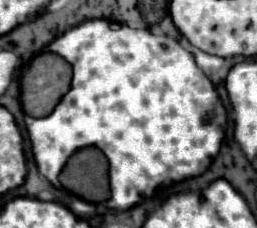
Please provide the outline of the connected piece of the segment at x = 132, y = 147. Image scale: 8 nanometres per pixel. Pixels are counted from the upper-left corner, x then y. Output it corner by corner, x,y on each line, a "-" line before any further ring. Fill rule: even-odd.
91,19
67,29
53,39
47,51
57,53
73,67
73,81
69,93
59,101
57,109
49,117
25,117
25,125
31,137
35,163
55,187
59,187
57,175
65,161
81,147
99,147
109,159
109,187
111,197
105,207
127,211
141,199
151,197
159,185
191,179
203,175
213,157
219,153
224,139
226,115
223,103
209,77
197,67
193,55
183,49
175,39
165,35
153,35
147,29
131,29
123,23
111,23
105,19
-
207,115
215,115
213,123
205,123

